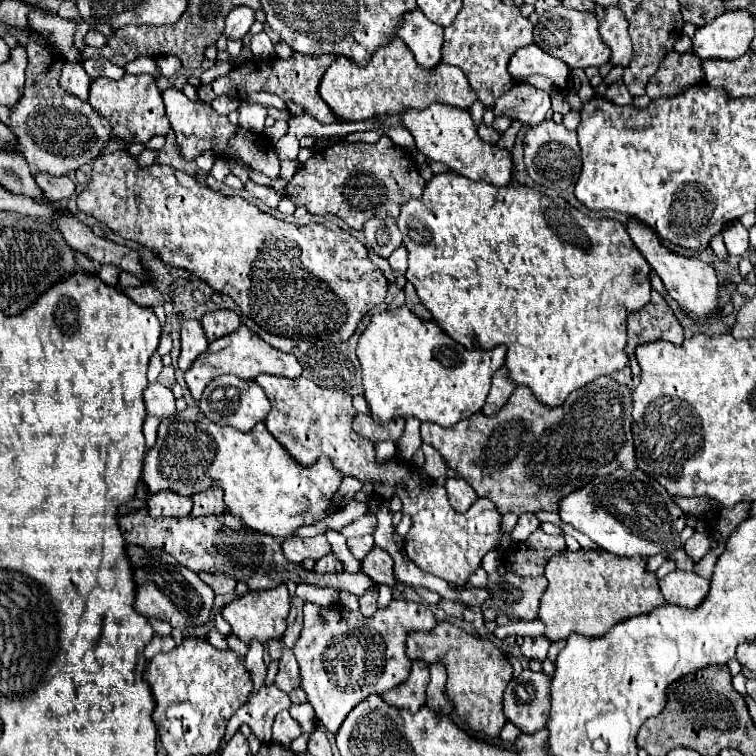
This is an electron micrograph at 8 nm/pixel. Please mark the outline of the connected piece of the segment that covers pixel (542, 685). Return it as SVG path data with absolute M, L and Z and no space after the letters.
M528 668L508 682L504 692L504 714L522 732L532 734L548 726L550 682L552 676Z

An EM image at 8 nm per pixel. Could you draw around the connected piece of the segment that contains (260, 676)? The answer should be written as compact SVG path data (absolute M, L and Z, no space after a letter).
M252 640L248 644L248 652L244 656L244 666L250 672L250 678L254 682L254 690L260 690L260 686L264 684L264 676L266 676L266 664L262 660L262 652L264 652L264 644Z

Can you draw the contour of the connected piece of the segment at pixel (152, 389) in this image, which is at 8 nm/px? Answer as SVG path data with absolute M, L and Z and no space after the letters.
M160 382L150 384L150 386L144 390L144 404L146 404L146 412L148 412L150 416L158 416L160 420L176 414L174 394L172 394L166 386L162 386Z

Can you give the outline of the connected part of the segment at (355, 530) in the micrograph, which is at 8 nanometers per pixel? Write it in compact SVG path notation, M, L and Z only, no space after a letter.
M368 514L368 516L362 516L362 518L354 520L354 522L348 524L346 528L342 528L340 532L342 532L346 538L354 538L354 536L374 534L374 530L376 530L376 516L374 516L374 514Z

